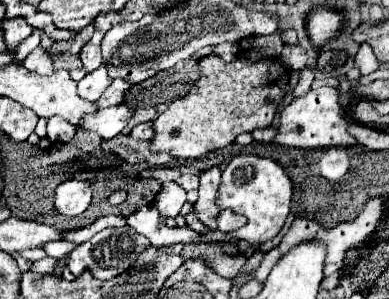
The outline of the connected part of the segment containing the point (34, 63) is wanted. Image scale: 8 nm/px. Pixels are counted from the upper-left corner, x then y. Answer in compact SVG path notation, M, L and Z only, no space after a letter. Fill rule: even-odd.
M36 47L24 61L22 65L32 71L32 73L38 73L38 75L52 75L52 59L50 55L42 49L42 47Z

